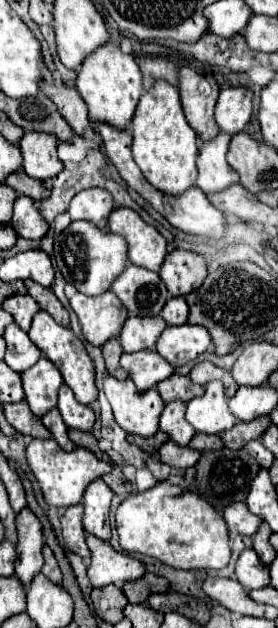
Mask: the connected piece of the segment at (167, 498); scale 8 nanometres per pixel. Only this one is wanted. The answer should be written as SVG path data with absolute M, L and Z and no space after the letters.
M166 481L158 483L156 487L152 487L144 493L128 495L116 509L116 531L118 531L120 547L124 553L148 555L174 569L224 569L230 561L228 529L224 525L220 511L216 511L212 505L208 505L208 501L204 501L198 493L184 491L178 485L170 485Z

